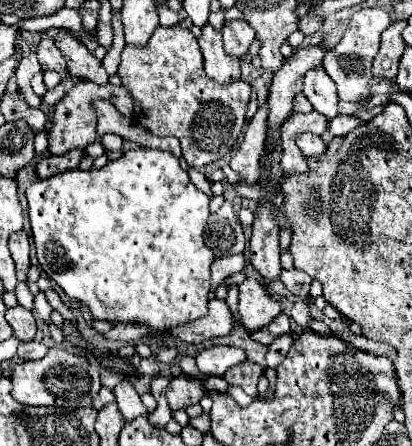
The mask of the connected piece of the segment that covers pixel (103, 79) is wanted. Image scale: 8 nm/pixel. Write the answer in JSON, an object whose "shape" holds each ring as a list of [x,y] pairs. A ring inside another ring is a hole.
{"shape":[[[61,30],[55,36],[55,46],[63,52],[67,60],[67,70],[71,72],[71,76],[91,80],[95,84],[107,84],[109,76],[101,66],[101,62],[93,58],[93,54],[71,36],[71,32]]]}

